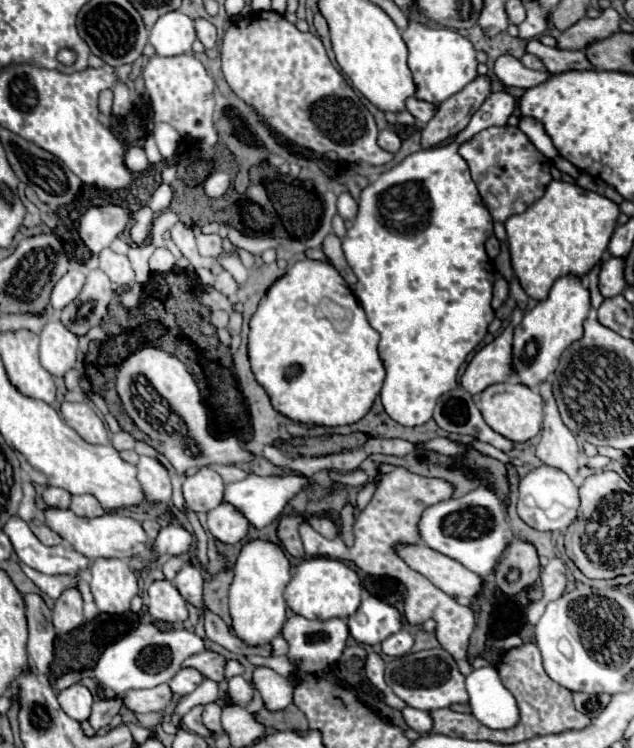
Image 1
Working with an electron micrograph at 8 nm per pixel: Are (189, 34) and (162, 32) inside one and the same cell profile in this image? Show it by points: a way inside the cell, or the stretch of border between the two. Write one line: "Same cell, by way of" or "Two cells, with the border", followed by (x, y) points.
Same cell, by way of (176, 36)

